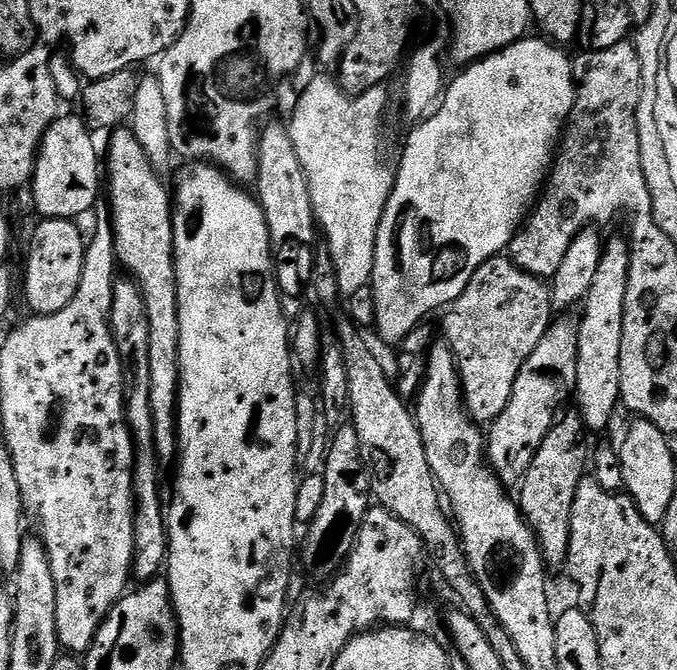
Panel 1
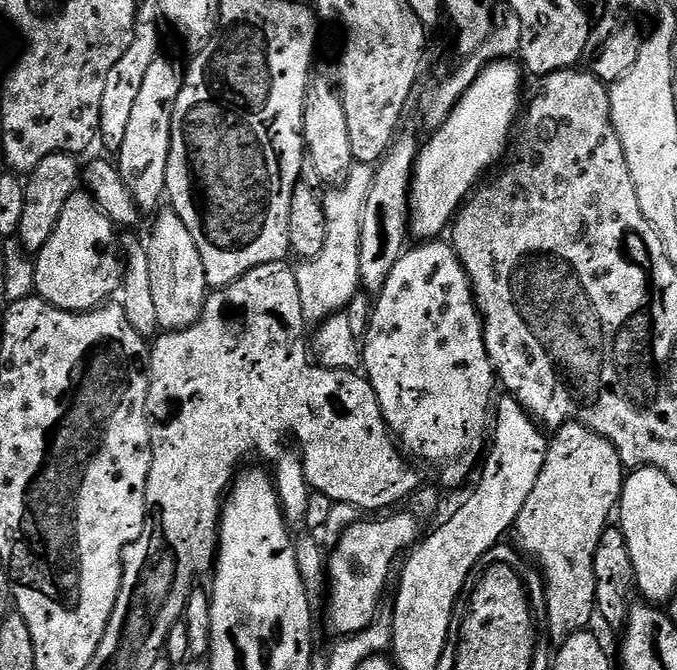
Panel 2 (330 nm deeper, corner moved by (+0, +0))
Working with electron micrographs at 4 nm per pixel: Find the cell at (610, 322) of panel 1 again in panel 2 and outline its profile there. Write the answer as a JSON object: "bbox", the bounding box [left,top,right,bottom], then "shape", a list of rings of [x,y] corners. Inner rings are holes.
{"bbox":[514,424,626,642],"shape":[[[562,424],[559,428],[551,433],[548,442],[548,453],[546,454],[546,466],[542,466],[542,474],[538,474],[538,482],[534,482],[534,491],[530,493],[530,498],[526,498],[526,506],[522,506],[522,514],[518,514],[514,525],[515,543],[518,545],[519,551],[526,557],[533,556],[537,560],[538,571],[544,577],[545,594],[546,594],[546,614],[548,621],[546,623],[546,632],[556,639],[556,642],[563,642],[566,638],[573,636],[575,632],[585,631],[589,627],[588,624],[597,615],[596,610],[596,583],[594,582],[594,550],[598,550],[598,538],[602,538],[604,529],[609,527],[611,518],[617,511],[620,495],[624,489],[624,477],[626,469],[624,463],[620,461],[618,450],[614,450],[614,446],[602,434],[598,434],[594,430],[590,430],[584,424]]]}

